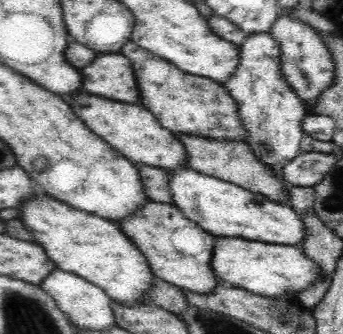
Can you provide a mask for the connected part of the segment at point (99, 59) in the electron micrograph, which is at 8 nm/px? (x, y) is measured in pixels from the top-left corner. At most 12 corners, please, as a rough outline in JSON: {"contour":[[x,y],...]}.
{"contour":[[98,53],[79,71],[84,92],[141,105],[126,55]]}

